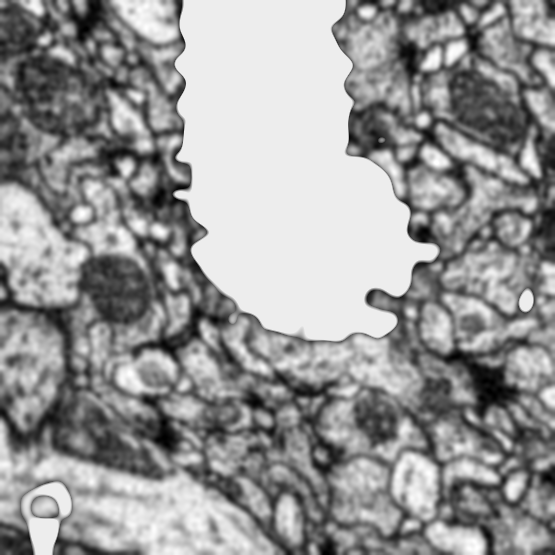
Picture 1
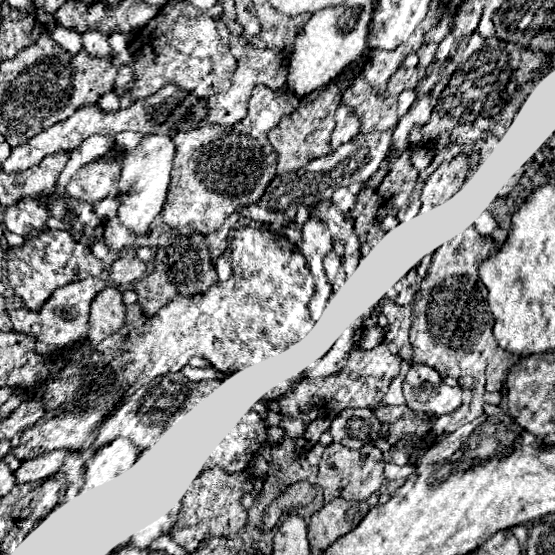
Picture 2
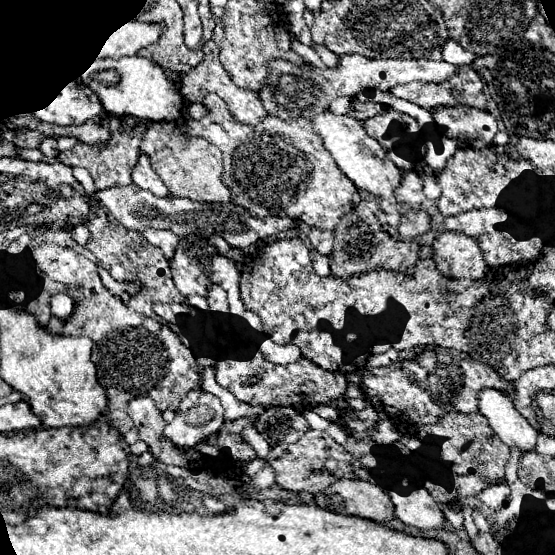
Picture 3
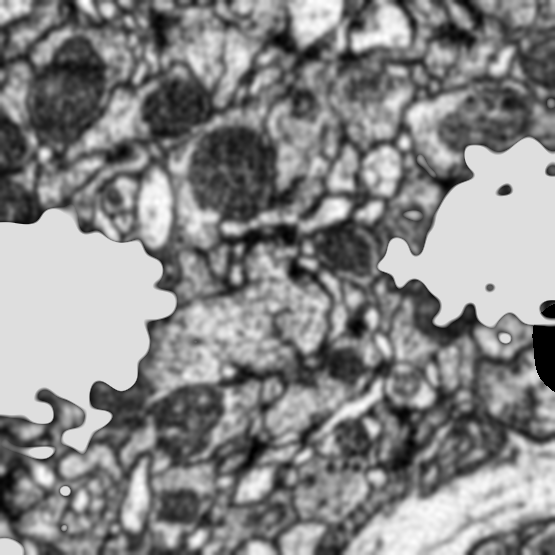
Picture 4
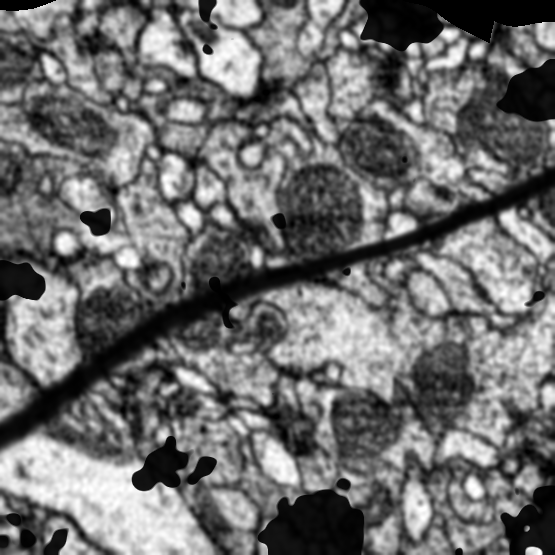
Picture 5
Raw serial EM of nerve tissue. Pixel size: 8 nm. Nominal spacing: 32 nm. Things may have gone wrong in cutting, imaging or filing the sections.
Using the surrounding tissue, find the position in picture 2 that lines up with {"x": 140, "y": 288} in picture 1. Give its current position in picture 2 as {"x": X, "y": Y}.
{"x": 434, "y": 311}

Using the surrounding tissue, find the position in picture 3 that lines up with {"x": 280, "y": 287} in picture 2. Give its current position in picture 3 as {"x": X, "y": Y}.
{"x": 276, "y": 296}

